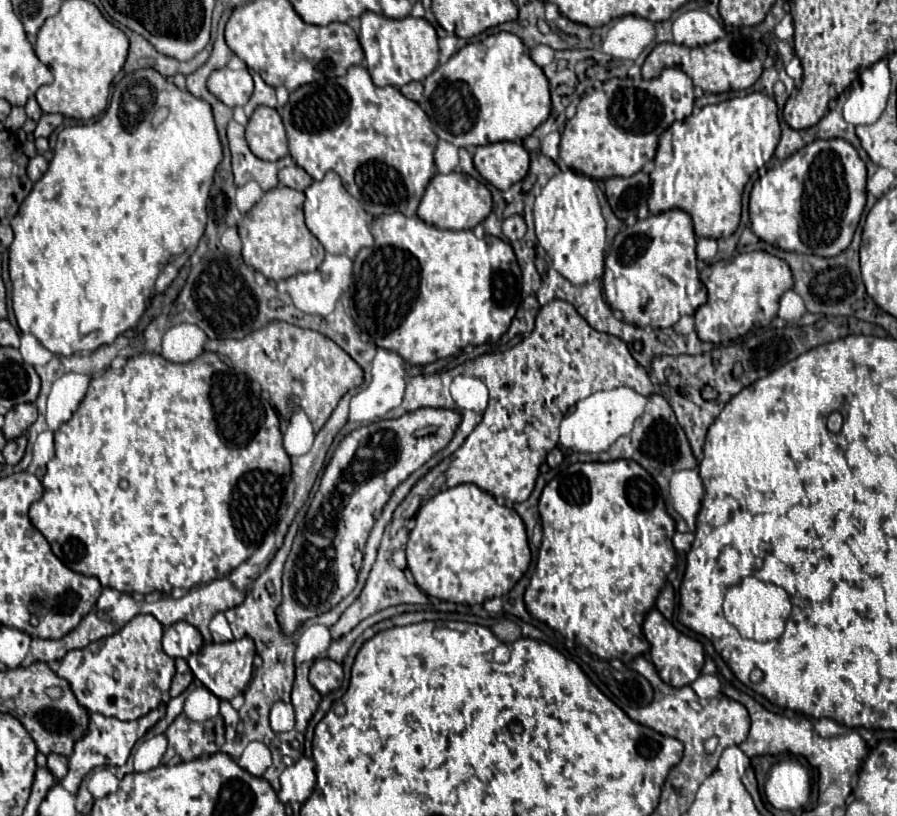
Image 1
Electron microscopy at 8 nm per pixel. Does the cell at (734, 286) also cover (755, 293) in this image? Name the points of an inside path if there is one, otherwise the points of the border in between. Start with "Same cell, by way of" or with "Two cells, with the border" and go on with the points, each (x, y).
Same cell, by way of (745, 288)

